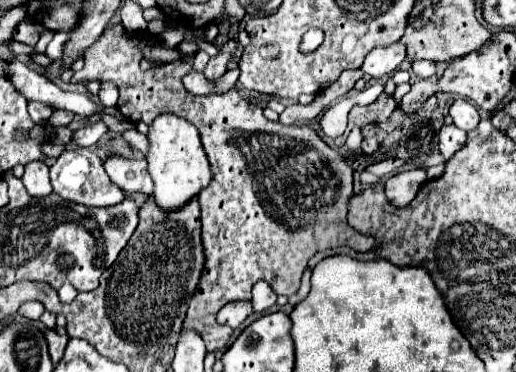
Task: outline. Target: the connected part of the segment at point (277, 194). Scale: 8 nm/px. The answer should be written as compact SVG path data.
M118 23L118 25L110 27L110 29L106 29L106 31L100 35L100 39L90 47L90 51L86 51L84 67L74 75L74 83L84 81L84 79L86 79L86 81L94 81L94 79L96 79L96 81L100 81L100 83L102 83L102 81L112 81L112 83L118 87L118 91L120 91L116 109L118 109L126 119L130 119L130 121L142 119L144 123L150 125L156 115L160 115L162 111L170 111L170 113L180 115L180 117L184 117L186 121L190 121L190 123L194 123L194 125L198 127L200 139L202 139L202 145L204 145L204 151L206 151L206 155L208 155L210 169L212 169L212 183L210 183L208 187L204 187L204 191L200 191L200 195L198 195L198 199L200 199L200 209L202 209L201 236L202 241L204 241L206 265L204 265L204 273L202 273L202 279L200 279L198 291L196 291L196 293L192 295L192 299L190 299L190 307L188 307L188 313L186 313L184 329L182 329L182 331L198 331L200 337L202 337L204 343L206 343L206 349L208 349L208 351L218 351L218 349L222 349L222 347L228 343L228 337L230 337L230 333L232 333L232 327L220 325L220 323L216 321L216 313L218 313L226 303L230 303L230 301L250 299L250 297L252 297L252 295L250 295L250 289L252 289L252 285L254 285L256 281L264 279L266 283L272 285L272 289L274 289L278 295L290 297L290 295L294 295L294 293L298 291L298 287L300 287L300 277L302 277L306 265L308 265L308 259L310 259L314 253L324 251L326 247L340 247L340 245L348 245L348 247L352 247L352 249L356 249L356 251L368 251L368 249L376 247L376 241L374 241L372 237L368 237L368 235L362 235L362 233L354 231L354 229L348 225L346 213L348 213L348 199L352 197L352 169L350 169L350 165L346 163L346 159L344 159L336 149L328 147L328 145L316 135L316 131L314 131L312 127L308 127L308 125L300 125L300 127L298 127L298 125L290 125L290 127L286 127L286 125L282 125L282 123L278 123L278 121L268 121L268 119L264 117L264 113L262 113L262 107L258 107L258 105L254 105L252 101L248 101L246 97L242 97L236 89L230 89L230 91L224 93L224 95L206 95L206 97L198 97L198 95L188 93L186 87L182 85L182 73L186 71L186 63L184 63L184 61L174 61L174 63L168 63L168 65L164 65L164 67L152 67L152 69L140 67L140 63L142 63L142 59L144 59L144 49L154 49L154 47L158 47L158 45L160 45L158 37L154 37L154 35L150 35L150 33L134 33L134 35L128 35L128 33L124 31L124 25Z

